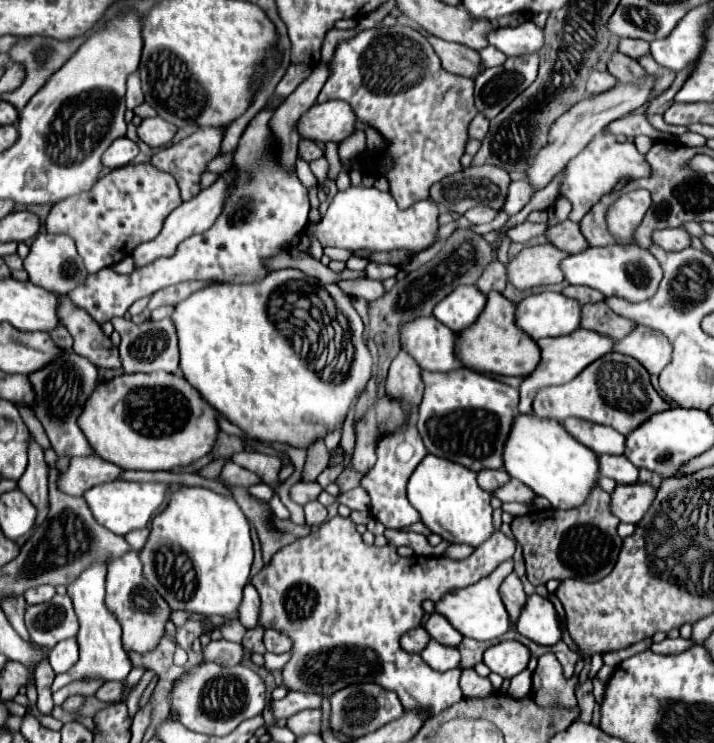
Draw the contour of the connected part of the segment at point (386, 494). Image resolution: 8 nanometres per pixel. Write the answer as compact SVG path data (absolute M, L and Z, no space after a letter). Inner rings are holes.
M410 420L408 424L404 424L402 428L398 428L392 434L380 436L378 438L378 446L376 446L376 462L374 466L362 476L360 486L368 492L372 504L370 504L370 512L376 520L380 520L386 528L394 528L394 530L402 530L406 526L412 526L414 522L420 520L420 514L416 512L416 508L408 502L406 498L406 484L410 474L416 470L416 466L424 460L426 456L426 448L418 436L416 430L416 422Z

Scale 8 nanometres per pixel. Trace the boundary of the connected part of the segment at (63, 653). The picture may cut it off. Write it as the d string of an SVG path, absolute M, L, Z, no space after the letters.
M76 638L58 642L58 644L50 650L48 660L50 660L50 666L52 666L54 674L68 672L68 670L78 662L78 644L76 644Z

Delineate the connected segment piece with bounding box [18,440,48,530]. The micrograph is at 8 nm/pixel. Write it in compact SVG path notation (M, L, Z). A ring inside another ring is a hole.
M30 440L28 468L24 476L18 480L18 488L28 496L28 500L38 510L38 516L34 522L34 530L36 530L48 512L48 466L44 462L42 448L34 440Z

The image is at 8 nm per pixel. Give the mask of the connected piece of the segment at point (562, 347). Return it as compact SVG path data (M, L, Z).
M576 330L568 336L556 336L556 338L542 338L536 340L536 344L540 346L540 364L534 368L534 372L530 376L526 376L518 388L520 392L520 404L518 404L518 412L520 414L532 414L532 400L538 394L540 388L546 386L560 386L570 382L572 378L576 378L588 364L592 364L594 360L598 360L600 356L608 354L612 350L612 342L610 338L598 334L598 332L590 332L590 330Z

